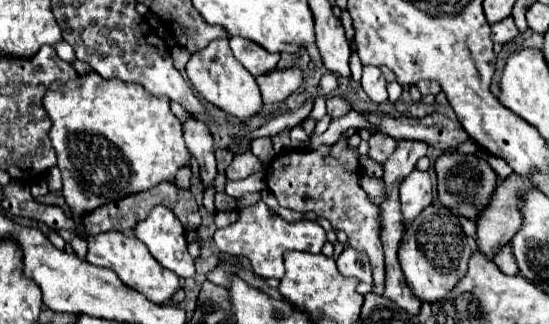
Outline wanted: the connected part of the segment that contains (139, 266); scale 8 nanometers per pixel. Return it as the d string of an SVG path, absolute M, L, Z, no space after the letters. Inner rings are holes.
M114 231L114 233L98 233L86 239L88 239L88 255L86 255L88 263L112 269L122 281L126 281L128 287L140 291L142 295L146 295L146 299L154 301L156 305L168 303L174 297L174 293L182 287L180 277L170 273L168 269L162 269L150 257L150 253L146 253L146 245L142 245L142 241L138 241L134 235L124 235L120 231Z

